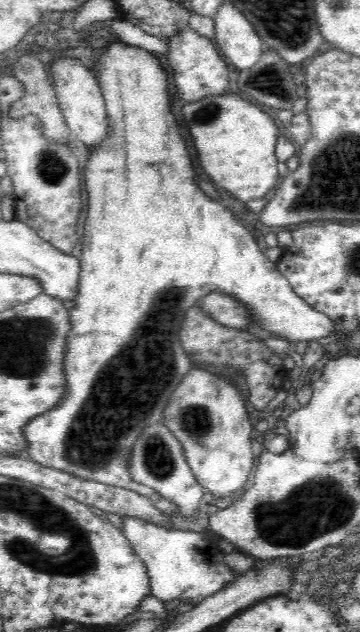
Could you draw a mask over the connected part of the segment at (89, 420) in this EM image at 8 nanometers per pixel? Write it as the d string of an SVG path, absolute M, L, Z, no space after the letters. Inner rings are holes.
M107 33L108 49L104 51L94 68L98 70L97 81L100 85L100 92L105 101L106 112L108 112L108 133L106 137L95 146L92 146L91 155L87 159L84 177L86 193L88 194L88 212L84 224L82 241L82 259L80 260L80 279L78 279L78 291L76 291L75 306L70 309L70 322L72 327L68 331L68 343L66 343L66 357L64 357L64 376L66 376L66 393L62 401L48 413L36 415L30 423L24 427L24 437L28 442L28 447L20 453L20 457L28 458L33 462L40 463L46 467L56 468L66 471L70 475L78 476L82 479L96 480L100 483L123 487L138 492L157 501L156 492L152 488L142 484L136 484L132 480L128 468L130 453L136 440L142 435L145 427L153 423L162 423L164 409L172 395L178 387L182 378L191 370L192 363L187 353L180 343L179 332L183 326L183 319L186 311L190 307L199 304L204 295L212 292L230 294L230 296L240 300L253 315L253 325L262 330L275 334L276 337L288 340L290 343L307 340L322 339L333 335L336 331L342 330L336 322L322 312L318 312L310 307L300 296L296 295L289 281L280 273L276 267L276 262L272 262L260 250L258 242L252 232L252 227L246 227L235 219L235 215L230 209L221 206L216 201L210 199L197 183L198 177L194 170L194 159L190 157L190 151L186 147L186 141L182 133L176 129L176 119L172 111L172 95L170 95L170 83L168 83L168 71L162 67L160 59L156 53L145 51L140 47L131 47L122 42L120 38Z

